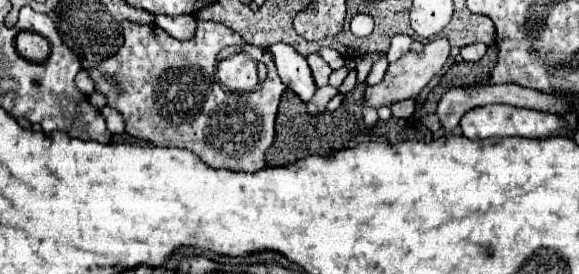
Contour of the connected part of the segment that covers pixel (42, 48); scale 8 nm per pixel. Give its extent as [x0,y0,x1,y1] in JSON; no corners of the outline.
[18,32,46,62]

